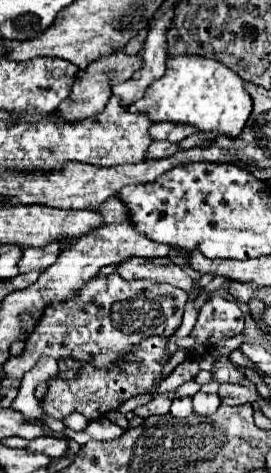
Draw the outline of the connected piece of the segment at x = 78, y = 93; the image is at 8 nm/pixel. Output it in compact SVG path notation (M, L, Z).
M122 50L108 56L108 58L100 58L96 62L92 62L86 70L80 72L80 76L76 76L76 82L72 84L70 88L70 96L56 108L54 116L62 118L64 122L82 122L86 118L92 118L100 112L104 112L106 104L108 104L108 98L110 98L110 88L114 84L120 84L120 82L126 82L130 80L130 76L142 66L142 60L138 56L128 56L124 54Z

